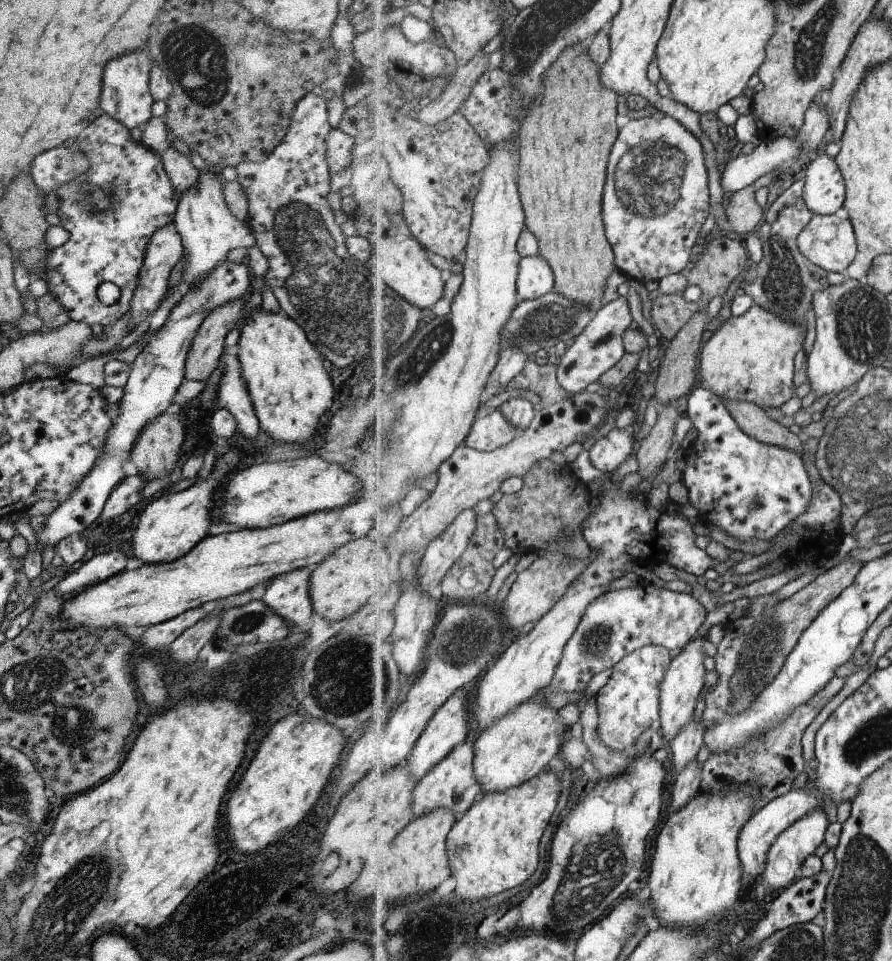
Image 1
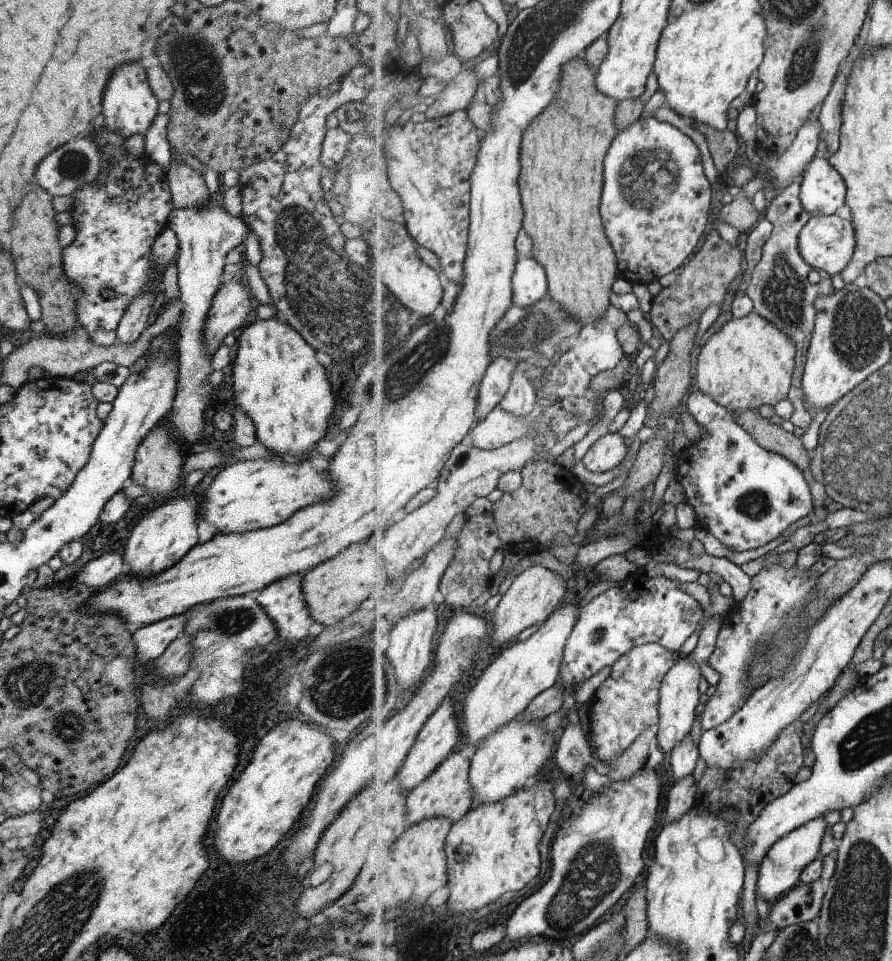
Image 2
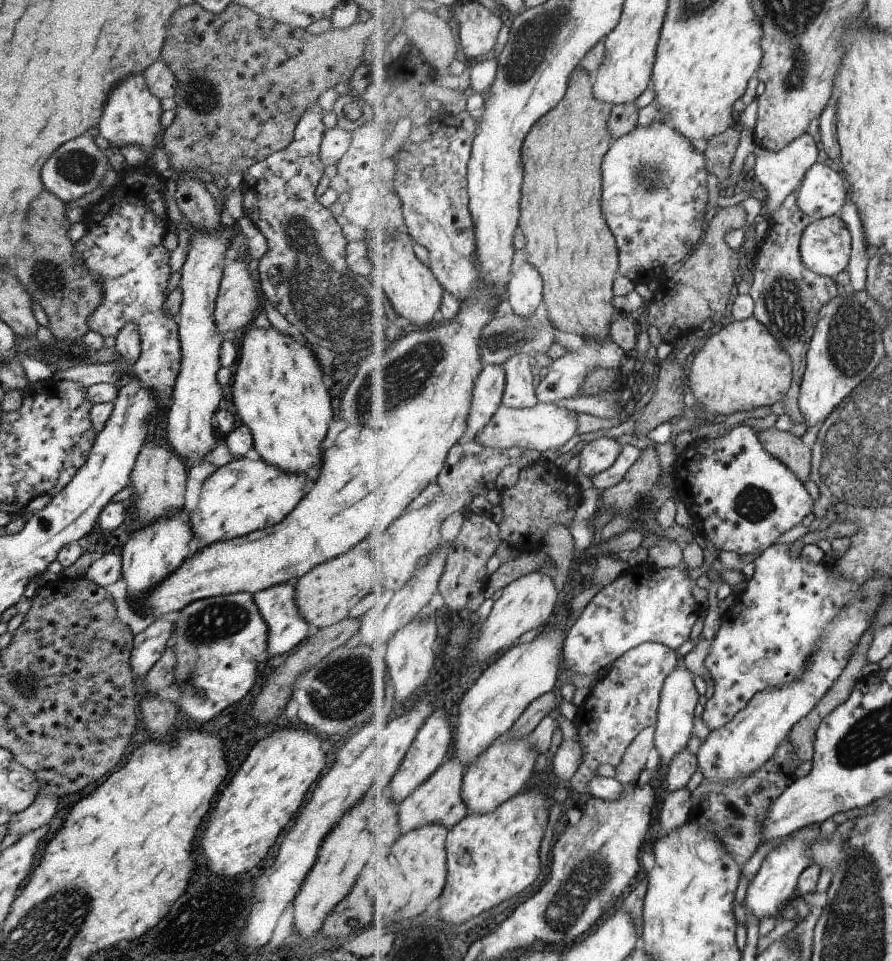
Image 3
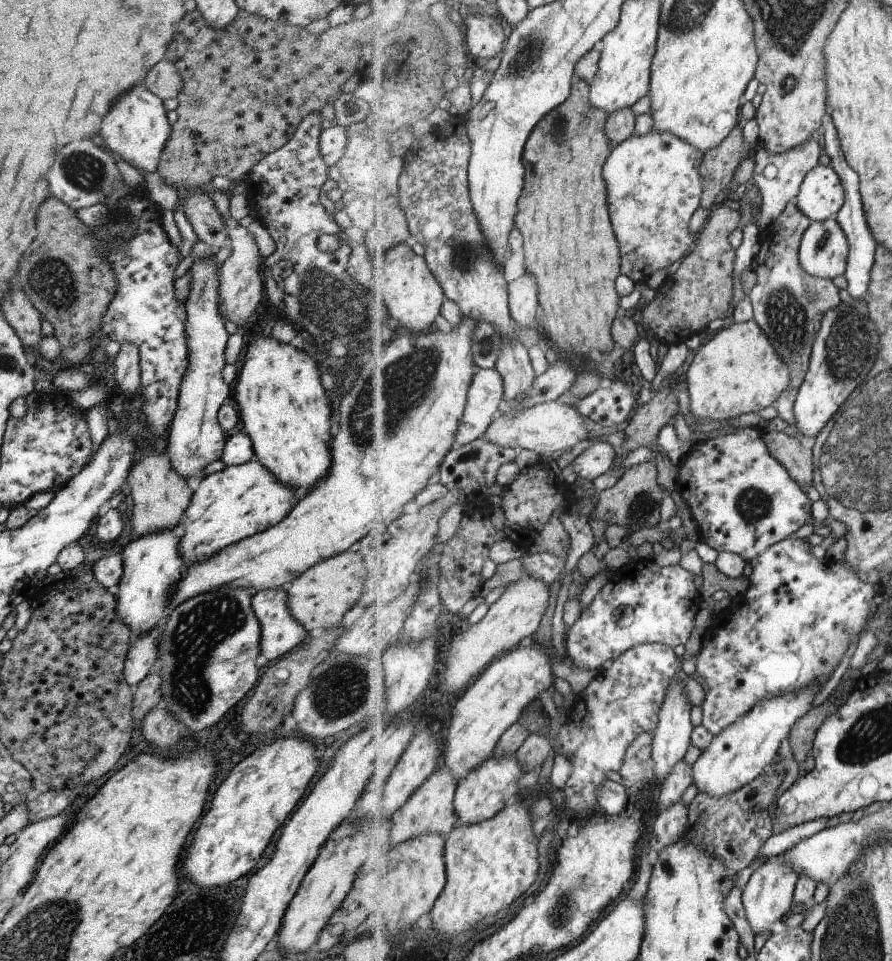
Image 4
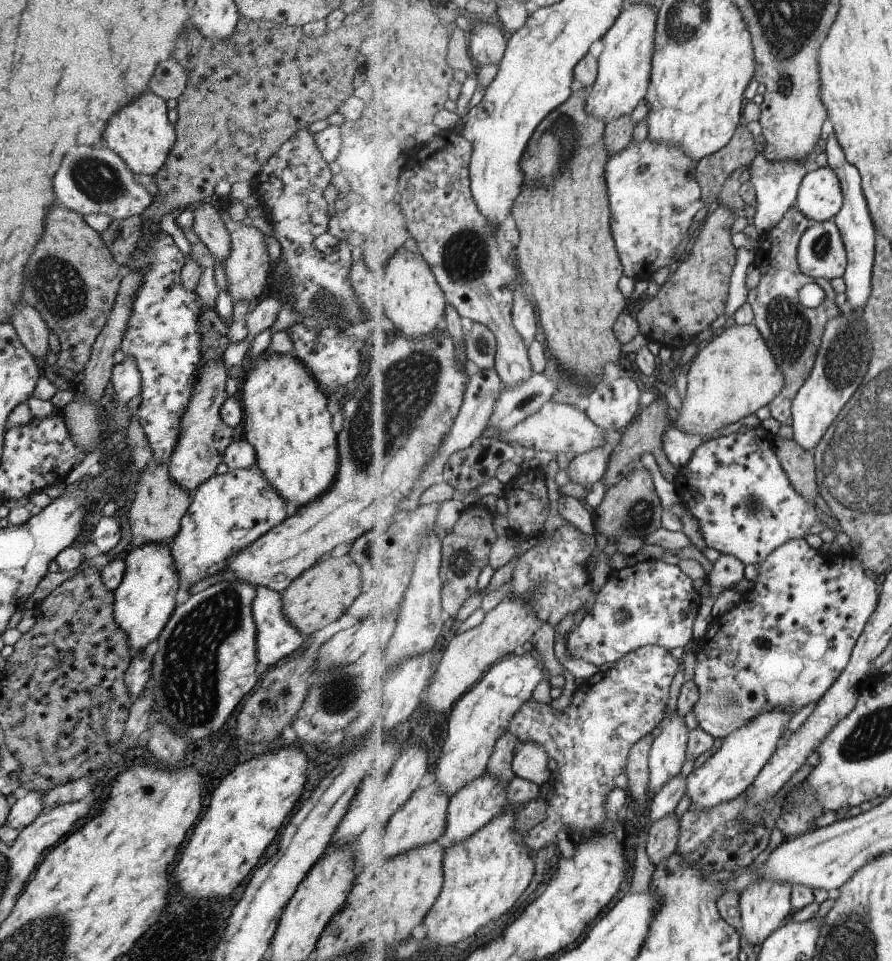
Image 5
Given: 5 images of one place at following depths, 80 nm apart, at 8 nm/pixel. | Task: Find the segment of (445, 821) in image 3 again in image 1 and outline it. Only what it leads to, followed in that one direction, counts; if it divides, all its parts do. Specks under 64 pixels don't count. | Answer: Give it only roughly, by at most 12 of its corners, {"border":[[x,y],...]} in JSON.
{"border":[[457,746],[413,790],[413,820],[459,816],[483,794],[475,746]]}

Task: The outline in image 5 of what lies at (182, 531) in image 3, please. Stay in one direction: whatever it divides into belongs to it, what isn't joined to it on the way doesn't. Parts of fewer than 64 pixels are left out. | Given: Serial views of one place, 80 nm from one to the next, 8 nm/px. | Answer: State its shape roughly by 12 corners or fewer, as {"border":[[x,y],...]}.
{"border":[[168,544],[129,550],[112,615],[132,652],[152,650],[175,608]]}

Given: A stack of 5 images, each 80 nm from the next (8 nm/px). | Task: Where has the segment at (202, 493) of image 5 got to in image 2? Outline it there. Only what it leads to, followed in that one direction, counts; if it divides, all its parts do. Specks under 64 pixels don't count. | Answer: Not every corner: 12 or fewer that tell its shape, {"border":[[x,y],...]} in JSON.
{"border":[[235,461],[203,495],[222,535],[276,526],[334,496],[303,462]]}

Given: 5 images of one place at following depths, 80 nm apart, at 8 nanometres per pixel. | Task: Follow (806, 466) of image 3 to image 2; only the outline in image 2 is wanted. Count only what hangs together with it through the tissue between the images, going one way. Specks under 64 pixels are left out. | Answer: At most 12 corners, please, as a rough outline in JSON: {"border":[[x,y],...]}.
{"border":[[756,410],[737,413],[736,422],[765,450],[785,456],[801,472],[812,466],[795,434]]}

